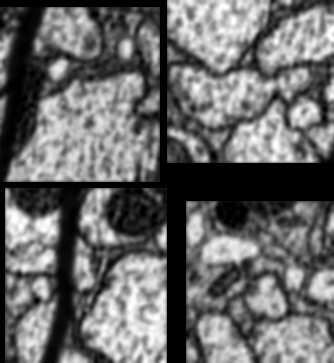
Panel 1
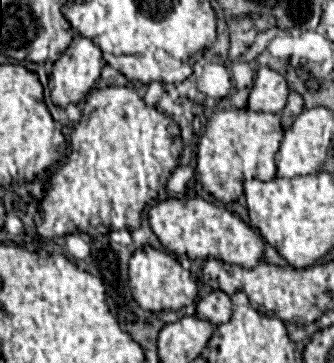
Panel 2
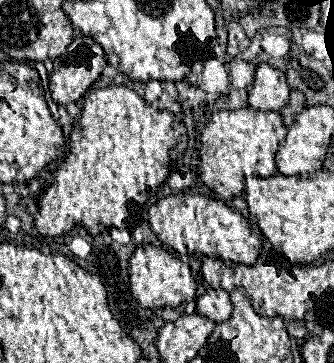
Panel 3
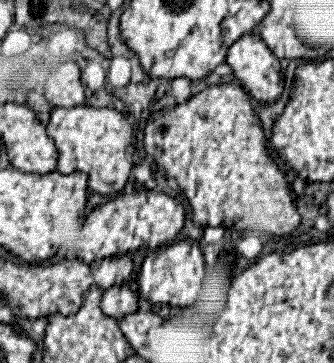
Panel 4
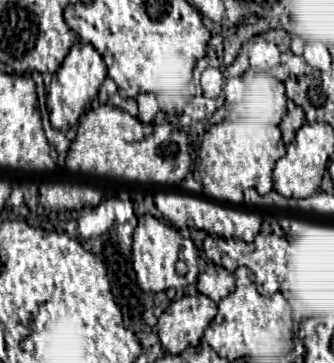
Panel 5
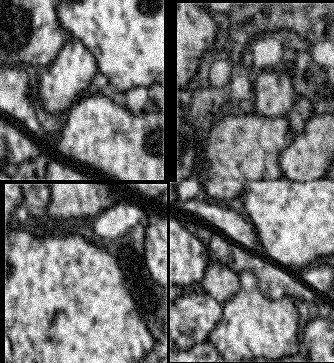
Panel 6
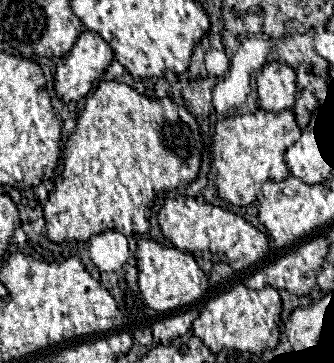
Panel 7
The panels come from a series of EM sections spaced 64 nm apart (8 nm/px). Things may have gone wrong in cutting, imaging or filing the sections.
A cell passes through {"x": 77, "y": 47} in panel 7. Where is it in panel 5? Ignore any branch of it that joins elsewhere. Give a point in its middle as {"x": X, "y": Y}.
{"x": 84, "y": 73}

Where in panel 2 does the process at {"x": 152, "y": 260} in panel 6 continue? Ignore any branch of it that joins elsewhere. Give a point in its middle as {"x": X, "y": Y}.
{"x": 158, "y": 282}

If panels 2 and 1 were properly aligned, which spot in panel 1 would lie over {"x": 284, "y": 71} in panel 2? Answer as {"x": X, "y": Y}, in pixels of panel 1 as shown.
{"x": 249, "y": 273}

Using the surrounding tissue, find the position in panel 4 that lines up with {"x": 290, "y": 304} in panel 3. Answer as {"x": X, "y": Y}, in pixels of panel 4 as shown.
{"x": 43, "y": 304}

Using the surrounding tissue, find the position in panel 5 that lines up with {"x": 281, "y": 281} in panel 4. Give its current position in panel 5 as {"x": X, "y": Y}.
{"x": 54, "y": 266}

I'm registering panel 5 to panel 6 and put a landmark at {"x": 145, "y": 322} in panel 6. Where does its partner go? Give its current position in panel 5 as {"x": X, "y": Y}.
{"x": 132, "y": 330}

